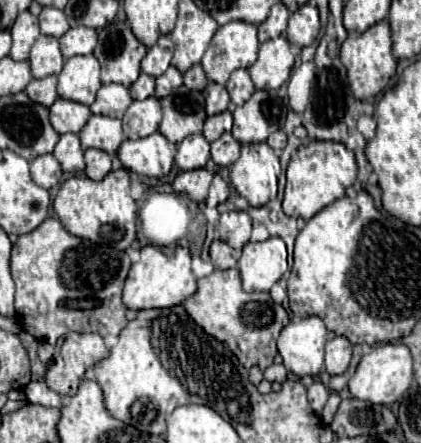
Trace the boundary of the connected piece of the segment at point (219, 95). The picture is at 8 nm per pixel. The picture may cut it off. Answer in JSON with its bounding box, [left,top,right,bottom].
[205,81,231,115]

